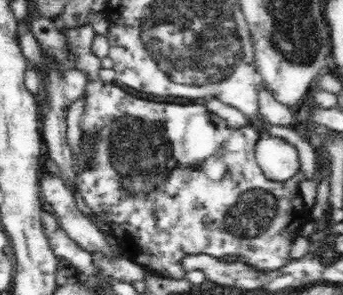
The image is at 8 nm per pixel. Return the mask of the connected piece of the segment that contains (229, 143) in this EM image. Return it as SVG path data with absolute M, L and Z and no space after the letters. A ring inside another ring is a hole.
M55 16L52 20L67 35L69 47L73 49L73 53L77 57L75 68L85 71L87 77L89 77L89 82L85 84L85 92L83 92L85 94L83 97L86 100L84 106L85 112L83 112L80 120L80 127L83 132L81 145L82 156L79 159L80 170L77 175L72 175L71 181L75 185L75 188L78 188L85 204L91 208L92 212L99 215L103 221L109 223L109 234L116 239L116 243L119 249L121 249L121 256L141 265L150 274L157 274L171 279L183 279L186 271L181 266L181 259L186 254L193 253L205 253L215 258L237 256L241 262L245 262L245 264L256 268L260 272L273 271L285 266L290 261L289 258L291 258L291 255L289 255L291 242L299 236L303 224L309 221L310 208L305 205L305 201L300 193L301 180L305 180L305 176L309 176L309 172L305 172L305 164L299 163L298 171L289 180L274 181L273 179L269 179L257 164L257 153L255 153L257 142L261 140L265 128L254 126L253 122L250 122L243 128L233 130L227 128L225 122L213 114L213 112L209 112L203 104L187 104L185 106L185 104L165 104L165 102L143 100L141 97L126 92L116 82L103 82L98 75L101 69L100 58L97 58L92 51L92 42L96 34L94 28L90 24L81 26L81 28L64 28L60 24L60 16ZM87 135L95 135L97 142L95 144L88 144L86 142Z

